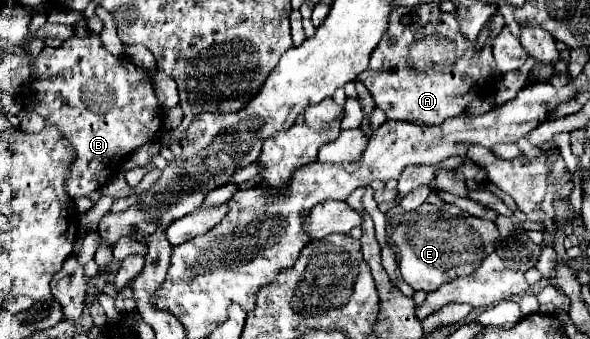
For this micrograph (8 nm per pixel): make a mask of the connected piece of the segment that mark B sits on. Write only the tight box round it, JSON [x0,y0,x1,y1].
[20,33,162,199]

